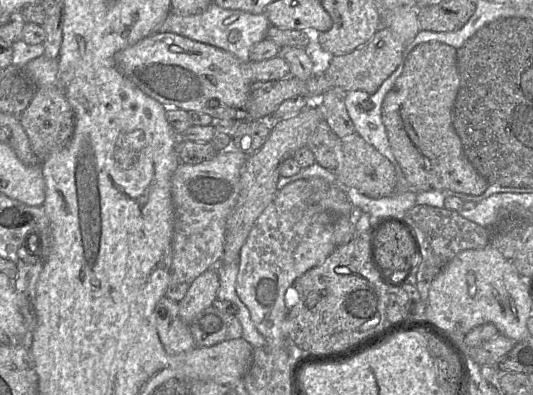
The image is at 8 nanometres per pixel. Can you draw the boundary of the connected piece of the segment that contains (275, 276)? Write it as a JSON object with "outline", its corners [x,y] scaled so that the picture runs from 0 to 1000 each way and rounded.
{"outline":[[[576,456],[546,461],[522,481],[514,506],[495,529],[473,575],[450,633],[443,739],[463,775],[473,815],[495,853],[497,873],[510,884],[537,884],[533,810],[538,792],[537,739],[555,704],[593,676],[642,618],[630,618],[623,575],[623,542],[593,511],[591,484]]]}

